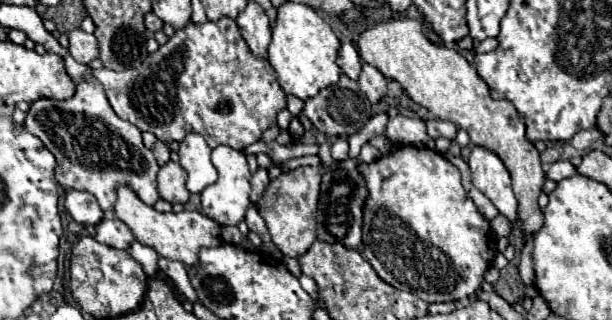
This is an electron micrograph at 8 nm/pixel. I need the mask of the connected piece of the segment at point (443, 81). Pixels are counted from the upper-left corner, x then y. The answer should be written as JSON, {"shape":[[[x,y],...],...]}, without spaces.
{"shape":[[[399,18],[379,22],[359,36],[359,56],[375,66],[385,78],[397,80],[413,102],[425,106],[441,120],[453,122],[465,130],[475,146],[495,152],[513,178],[513,192],[519,200],[517,218],[521,222],[523,242],[533,238],[543,226],[543,210],[537,204],[545,184],[545,172],[535,146],[525,138],[525,120],[509,100],[493,100],[487,84],[479,80],[475,68],[455,50],[435,46],[423,36],[419,20]]]}

